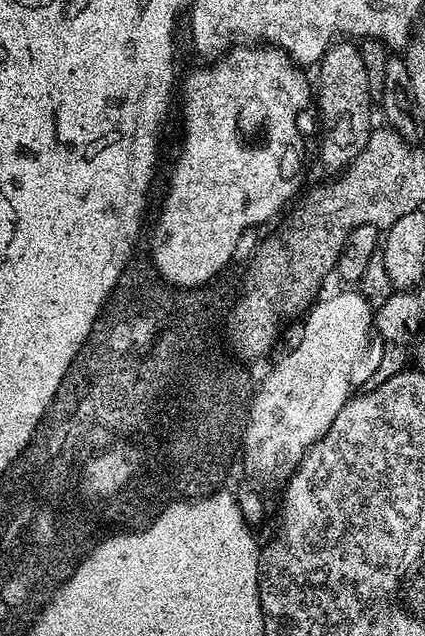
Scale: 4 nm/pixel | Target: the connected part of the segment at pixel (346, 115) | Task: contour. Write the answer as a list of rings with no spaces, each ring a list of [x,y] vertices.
[[[335,41],[317,64],[316,107],[322,114],[322,163],[330,173],[340,173],[368,145],[372,130],[368,75],[365,73],[361,49],[350,41]]]

